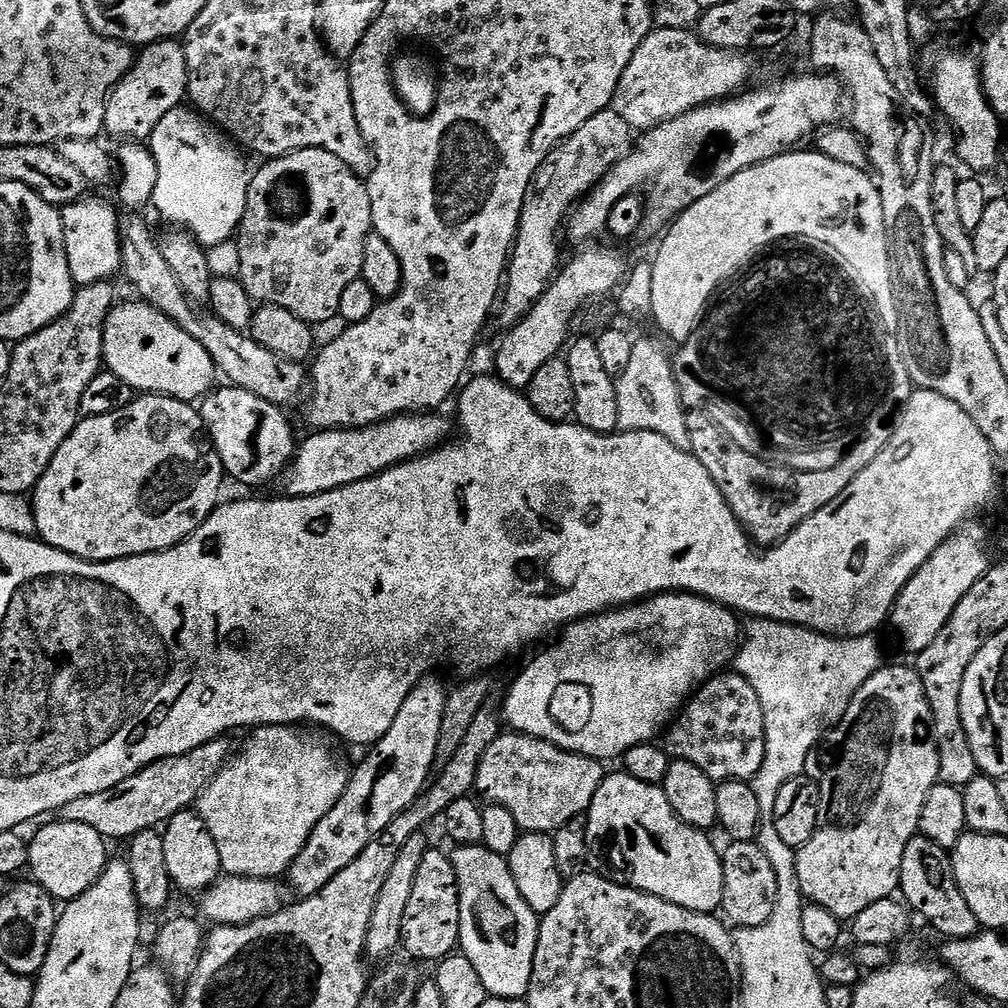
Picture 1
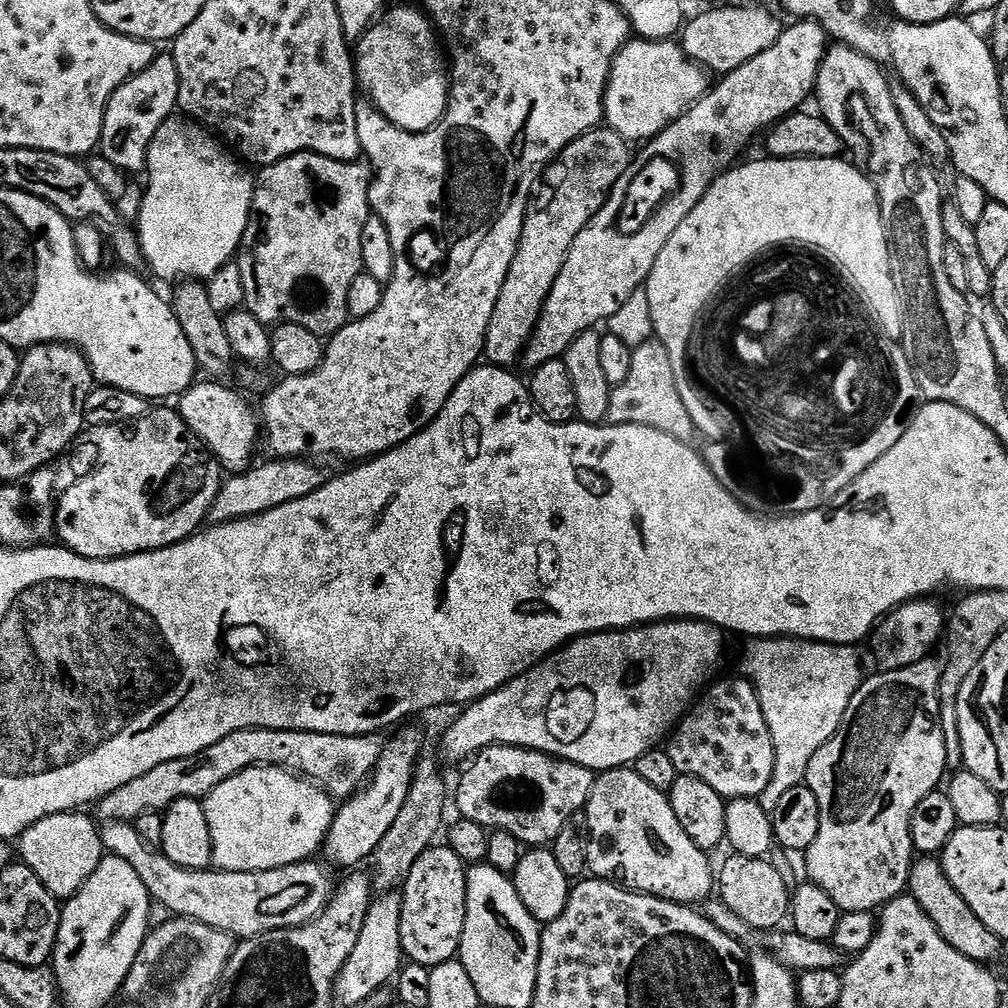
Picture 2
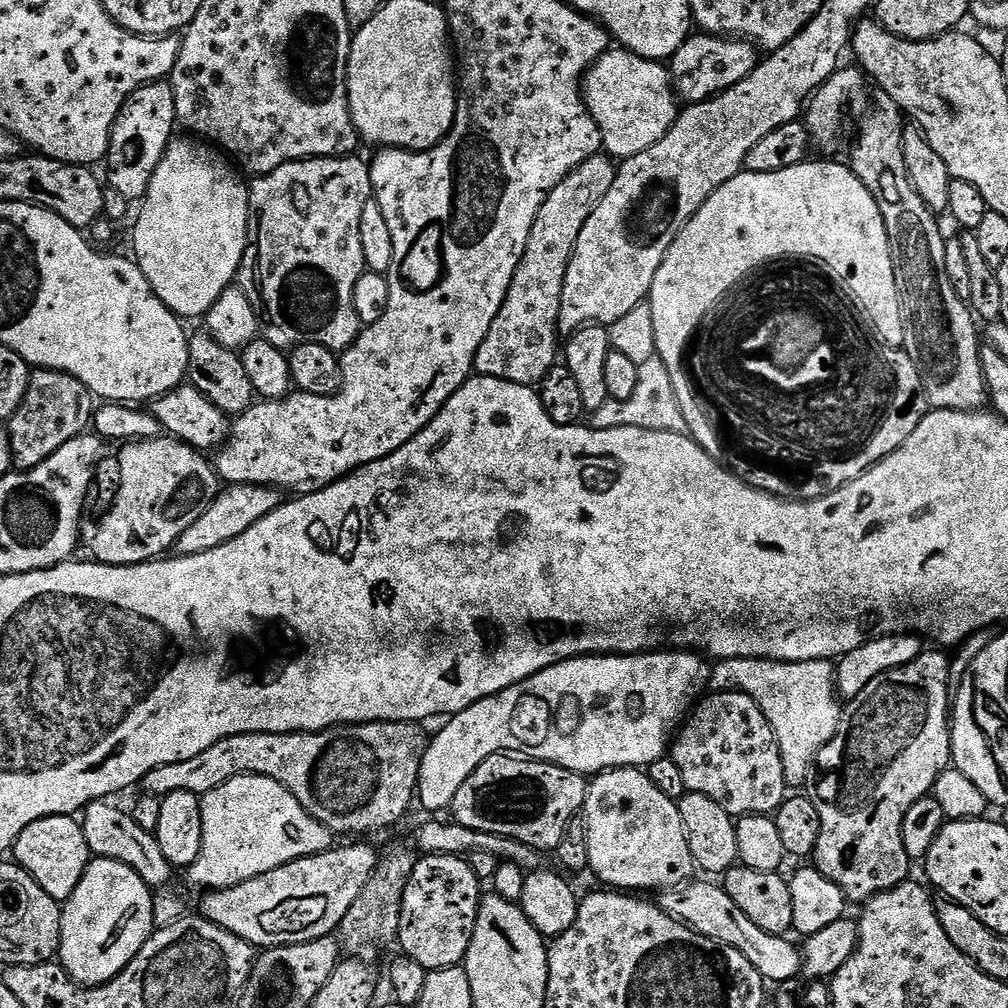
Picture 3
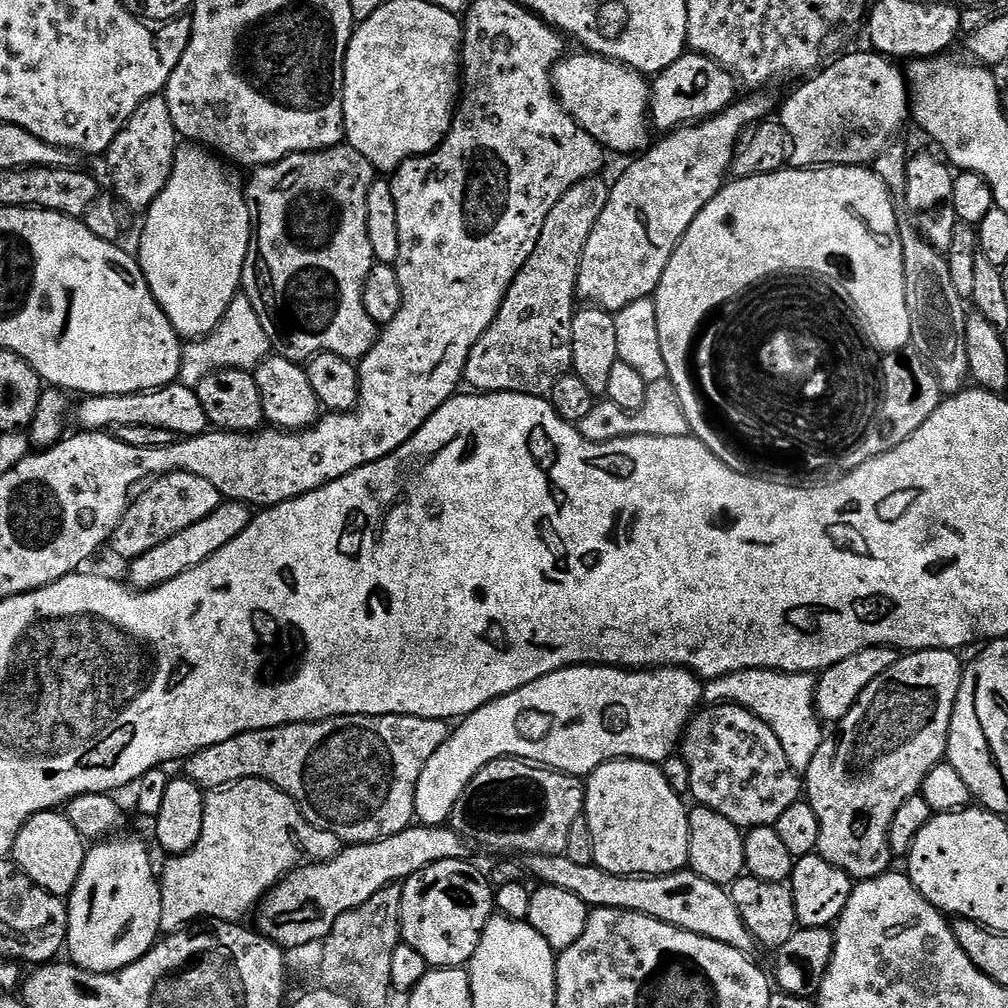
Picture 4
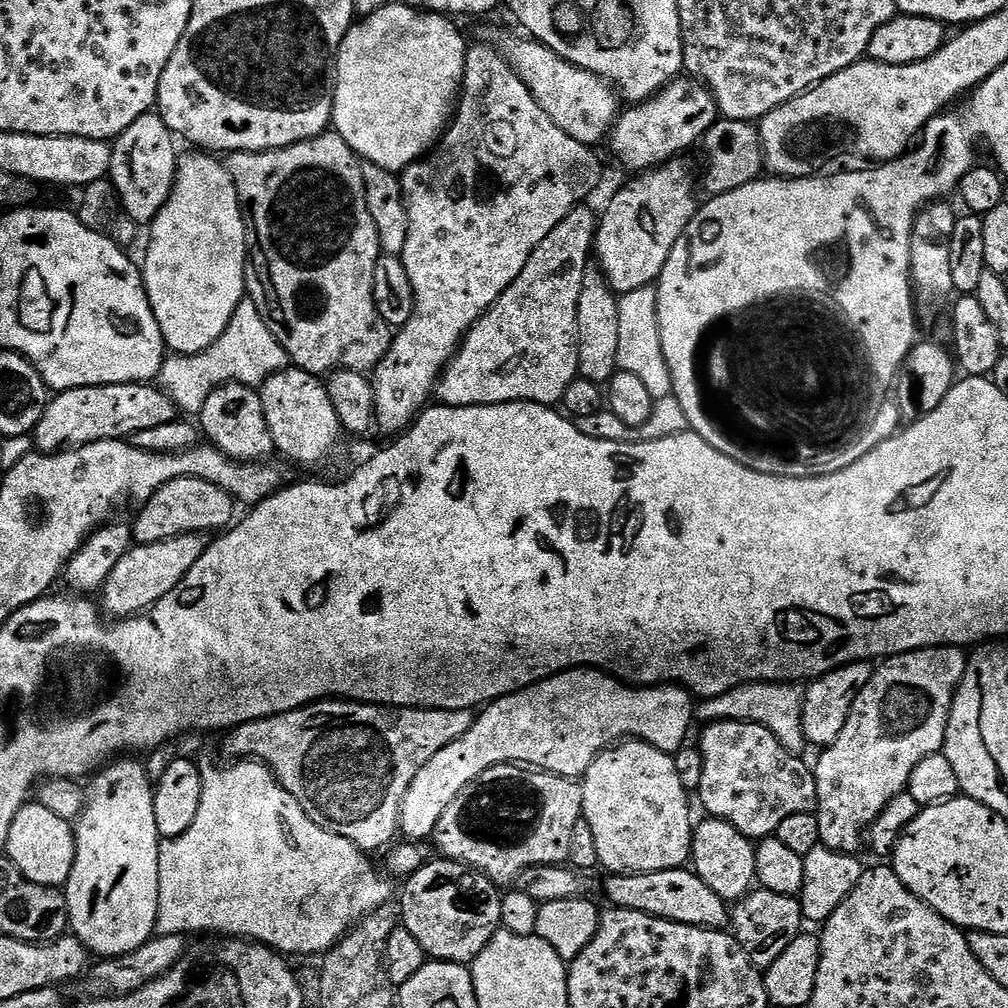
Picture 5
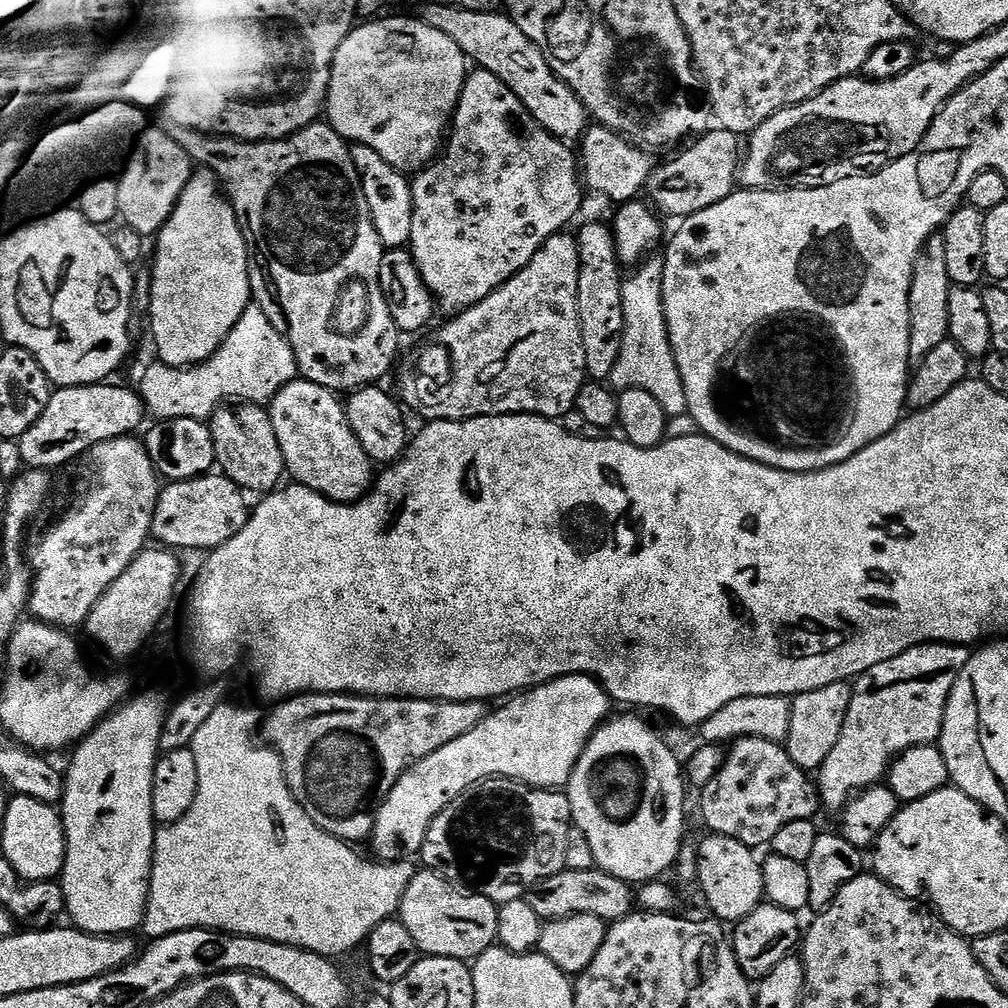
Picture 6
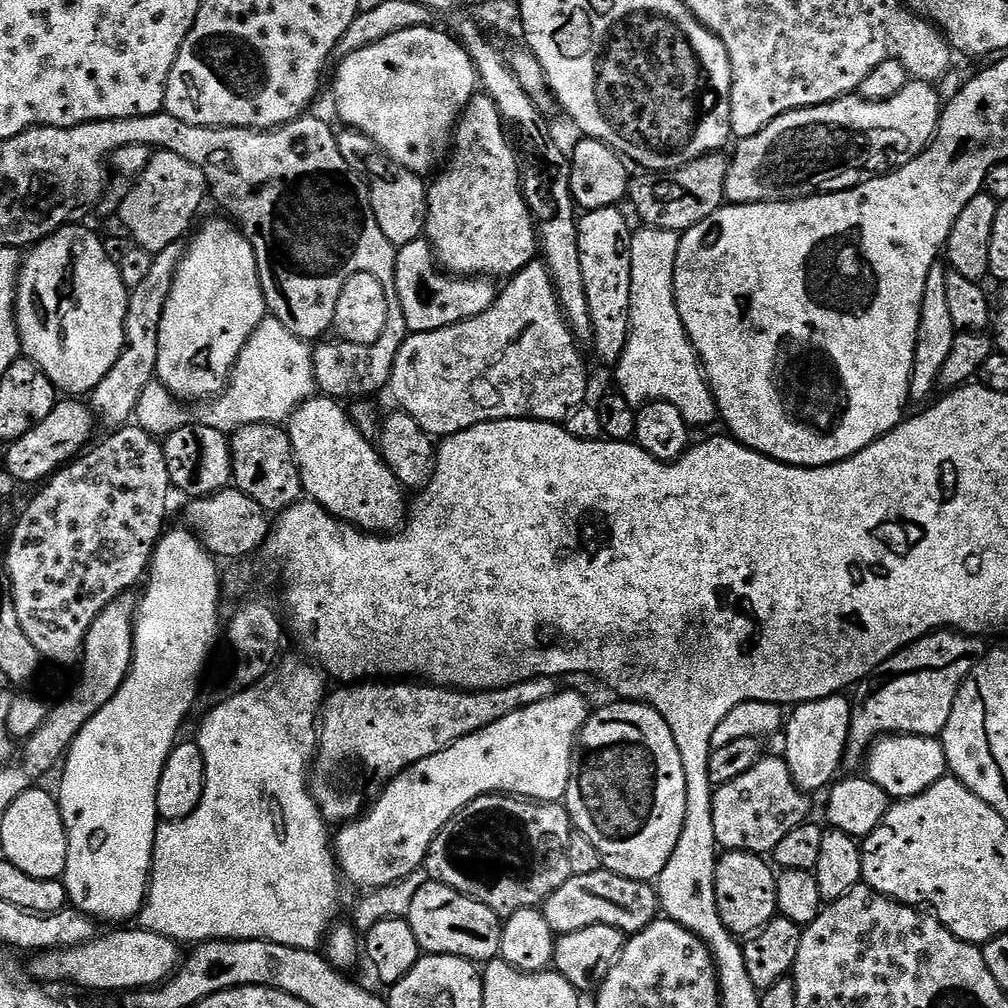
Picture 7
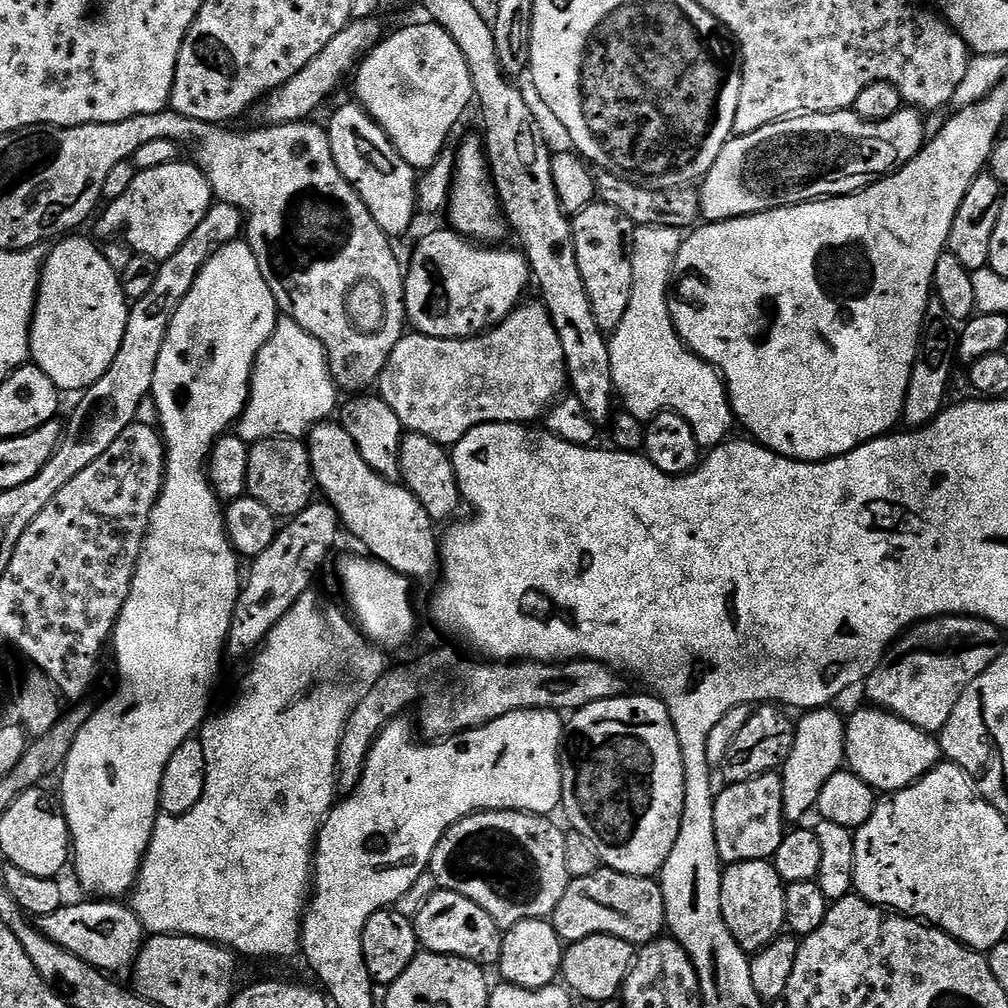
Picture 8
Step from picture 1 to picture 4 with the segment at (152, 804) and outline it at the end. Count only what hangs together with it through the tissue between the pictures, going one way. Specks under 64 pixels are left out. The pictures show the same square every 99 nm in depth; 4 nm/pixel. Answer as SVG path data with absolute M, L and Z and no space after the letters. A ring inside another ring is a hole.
M331 716L325 720L311 720L309 724L283 724L277 728L254 730L246 734L238 734L234 738L228 739L227 742L218 742L214 746L206 746L183 761L183 775L187 779L193 780L199 788L205 790L227 788L229 784L236 784L239 780L264 780L267 784L273 784L278 790L285 792L300 808L300 813L318 830L326 830L330 834L334 834L345 845L369 844L375 840L390 838L394 834L406 830L413 823L416 815L414 798L418 790L418 778L422 774L422 770L426 770L426 762L430 762L430 758L434 758L434 750L438 750L438 746L442 746L442 742L446 742L449 731L449 721L435 720L434 718L418 718L417 716Z

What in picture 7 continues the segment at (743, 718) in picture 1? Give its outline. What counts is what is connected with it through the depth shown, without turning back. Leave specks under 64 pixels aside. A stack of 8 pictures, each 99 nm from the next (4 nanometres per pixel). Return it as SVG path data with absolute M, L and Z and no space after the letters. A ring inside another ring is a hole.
M765 755L757 764L750 766L746 774L738 774L734 782L719 785L712 793L712 817L714 818L714 838L721 849L730 852L755 852L771 854L774 846L786 838L790 830L805 823L808 816L809 797L801 792L794 782L788 764L779 755Z

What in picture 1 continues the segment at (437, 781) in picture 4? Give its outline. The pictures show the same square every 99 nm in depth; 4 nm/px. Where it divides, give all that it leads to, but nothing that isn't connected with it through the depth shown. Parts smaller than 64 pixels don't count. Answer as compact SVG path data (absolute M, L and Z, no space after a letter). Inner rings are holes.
M664 592L639 604L625 604L623 608L575 620L559 633L557 644L549 643L541 656L534 657L521 670L504 706L502 702L503 723L521 736L533 736L601 762L623 757L626 750L655 741L692 693L735 661L742 640L742 624L736 620L737 613L732 609L689 592Z

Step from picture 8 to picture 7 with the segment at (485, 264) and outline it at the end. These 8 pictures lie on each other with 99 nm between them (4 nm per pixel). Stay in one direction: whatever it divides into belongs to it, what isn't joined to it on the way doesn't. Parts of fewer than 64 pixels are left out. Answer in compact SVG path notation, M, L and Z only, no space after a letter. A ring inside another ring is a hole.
M427 239L406 242L406 246L396 249L394 286L398 306L402 306L404 326L409 333L442 330L459 320L472 320L490 310L498 295L497 285L492 284L495 283L488 278L457 278L443 271Z

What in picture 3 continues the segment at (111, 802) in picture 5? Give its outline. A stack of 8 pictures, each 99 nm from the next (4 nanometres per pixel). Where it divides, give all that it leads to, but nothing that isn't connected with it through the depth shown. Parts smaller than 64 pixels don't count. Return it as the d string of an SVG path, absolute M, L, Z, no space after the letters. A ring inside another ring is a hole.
M93 859L78 890L63 901L58 962L79 984L95 986L113 980L154 931L153 889L138 873L117 860Z

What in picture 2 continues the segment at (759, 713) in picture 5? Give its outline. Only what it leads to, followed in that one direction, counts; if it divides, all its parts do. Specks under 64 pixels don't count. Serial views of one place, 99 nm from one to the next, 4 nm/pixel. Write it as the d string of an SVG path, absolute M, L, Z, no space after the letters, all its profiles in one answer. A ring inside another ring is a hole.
M756 638L749 644L752 645L740 656L740 668L744 671L741 673L752 683L752 689L758 694L758 702L762 706L762 714L766 718L766 726L770 730L770 738L774 742L774 774L770 778L770 786L766 786L766 790L758 797L761 804L771 806L778 803L788 791L804 784L806 770L810 766L810 758L814 758L817 750L838 730L838 726L846 714L846 706L850 706L850 698L854 698L854 694L862 683L862 660L856 652L857 649L846 644L820 644L817 640L793 640L791 638Z

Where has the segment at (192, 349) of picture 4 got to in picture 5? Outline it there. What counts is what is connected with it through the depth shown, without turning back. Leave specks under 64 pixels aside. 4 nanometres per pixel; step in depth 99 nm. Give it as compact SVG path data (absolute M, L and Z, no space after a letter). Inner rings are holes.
M245 298L241 300L238 310L234 310L224 333L209 348L193 356L172 354L165 359L160 368L158 387L172 399L181 413L199 414L210 394L224 384L244 384L248 388L259 389L289 364L286 350L278 338L270 334L270 326L266 326L258 306Z

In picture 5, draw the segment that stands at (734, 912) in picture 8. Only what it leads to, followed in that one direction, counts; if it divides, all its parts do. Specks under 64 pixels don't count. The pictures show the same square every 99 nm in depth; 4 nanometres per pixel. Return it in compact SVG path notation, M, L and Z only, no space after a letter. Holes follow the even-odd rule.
M704 818L695 825L692 833L691 867L696 876L726 902L740 900L753 891L756 884L756 850L753 841L743 836L730 822L715 818Z

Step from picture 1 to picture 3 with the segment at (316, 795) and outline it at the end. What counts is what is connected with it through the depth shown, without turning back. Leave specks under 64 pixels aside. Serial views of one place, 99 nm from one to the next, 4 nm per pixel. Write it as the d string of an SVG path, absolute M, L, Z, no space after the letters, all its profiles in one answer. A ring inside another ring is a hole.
M236 776L230 782L206 793L200 801L200 809L202 810L202 850L195 862L186 869L186 876L189 876L194 883L201 884L201 889L204 890L229 888L250 878L258 878L270 870L278 870L278 866L289 864L303 856L326 852L334 844L332 831L322 822L318 822L300 805L298 798L290 794L290 790L274 778Z

